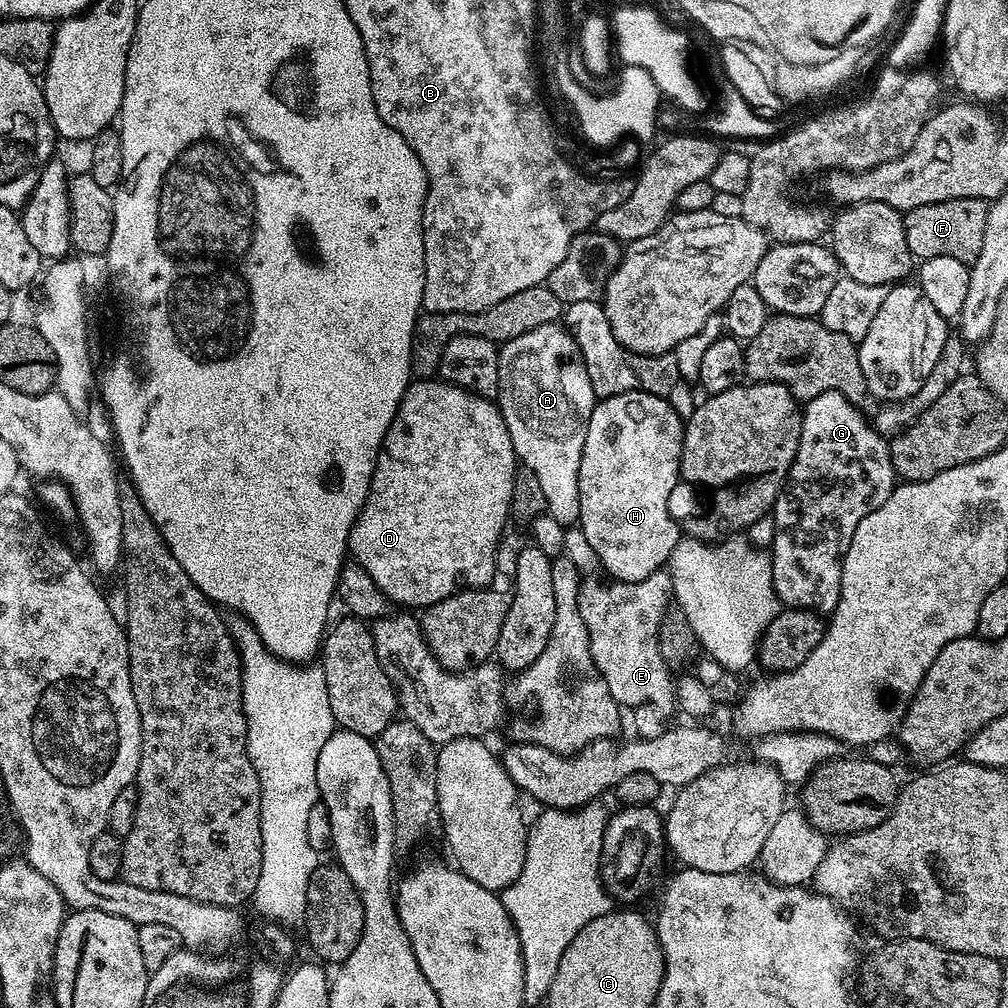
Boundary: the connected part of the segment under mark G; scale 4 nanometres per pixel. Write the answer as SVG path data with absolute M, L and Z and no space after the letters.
M823 392L803 405L798 454L771 511L776 527L770 547L772 581L776 597L784 608L804 608L808 612L821 614L831 614L835 610L840 601L842 566L850 538L854 538L858 522L862 522L870 510L878 510L878 506L890 498L898 483L889 441L876 431L869 417L867 420L860 411L841 392Z

